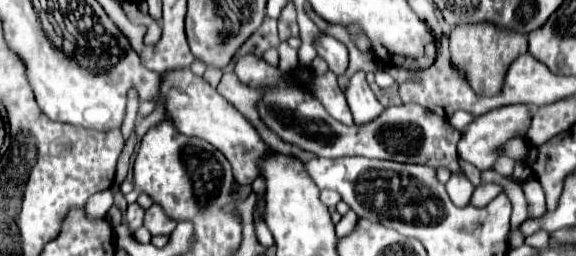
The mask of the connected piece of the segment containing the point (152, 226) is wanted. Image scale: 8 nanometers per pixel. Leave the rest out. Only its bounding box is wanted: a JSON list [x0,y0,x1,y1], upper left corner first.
[144,204,176,236]

